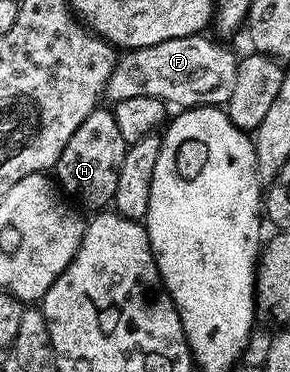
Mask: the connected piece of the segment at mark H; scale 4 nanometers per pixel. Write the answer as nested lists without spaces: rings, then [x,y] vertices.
[[[103,106],[96,107],[70,136],[62,156],[56,161],[54,176],[61,191],[67,197],[76,198],[77,200],[74,200],[83,209],[92,210],[90,212],[105,209],[117,190],[118,177],[127,147],[128,144],[122,140],[122,134],[118,129],[117,121],[114,120],[112,110],[107,107],[104,109]]]

